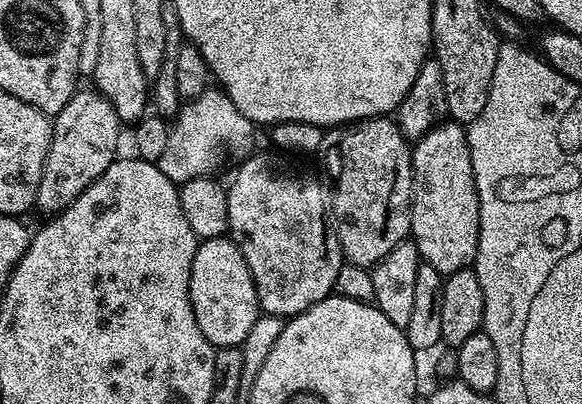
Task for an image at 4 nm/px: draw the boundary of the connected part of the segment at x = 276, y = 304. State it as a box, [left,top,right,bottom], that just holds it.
[227,152,346,320]

